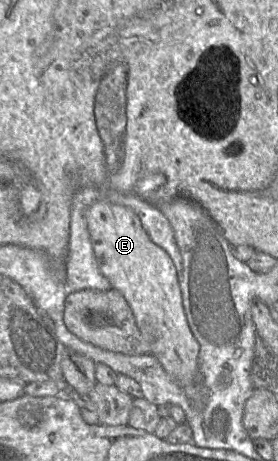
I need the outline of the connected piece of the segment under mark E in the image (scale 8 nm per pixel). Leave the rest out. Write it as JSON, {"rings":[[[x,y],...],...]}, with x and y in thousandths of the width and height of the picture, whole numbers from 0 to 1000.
{"rings":[[[363,430],[313,451],[306,469],[363,592],[460,655],[500,716],[543,753],[543,768],[662,846],[694,883],[727,892],[752,863],[752,844],[716,800],[719,746],[673,696],[619,562],[547,525],[500,469],[464,449]]]}

